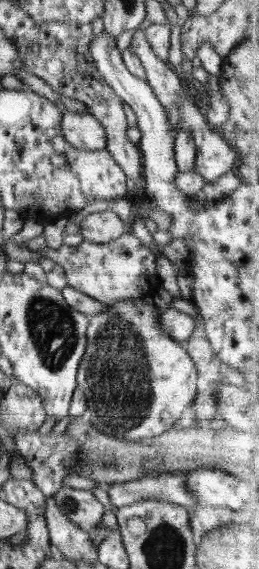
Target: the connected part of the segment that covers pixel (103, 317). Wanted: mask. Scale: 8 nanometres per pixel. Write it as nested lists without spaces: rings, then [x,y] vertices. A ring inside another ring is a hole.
[[[143,297],[141,299],[128,299],[127,301],[118,301],[108,305],[108,308],[103,313],[90,316],[89,325],[86,331],[87,336],[87,348],[85,348],[85,354],[81,359],[81,364],[78,369],[79,387],[83,390],[86,397],[87,404],[87,416],[89,423],[93,424],[101,433],[110,435],[113,438],[120,440],[127,440],[128,442],[141,442],[147,438],[154,438],[162,433],[168,432],[173,429],[173,424],[189,411],[197,393],[197,368],[195,363],[188,355],[187,351],[183,349],[179,342],[174,341],[160,329],[158,326],[158,315],[160,314],[157,307],[155,307],[155,299],[151,297]]]

